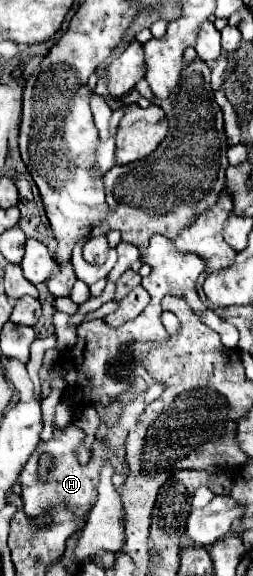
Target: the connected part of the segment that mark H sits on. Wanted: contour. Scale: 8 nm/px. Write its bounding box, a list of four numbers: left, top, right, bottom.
[20,423,122,517]

